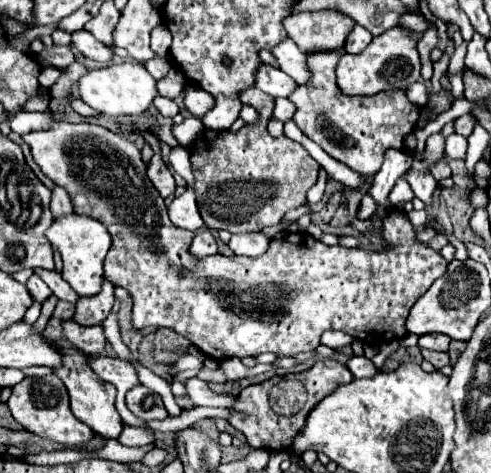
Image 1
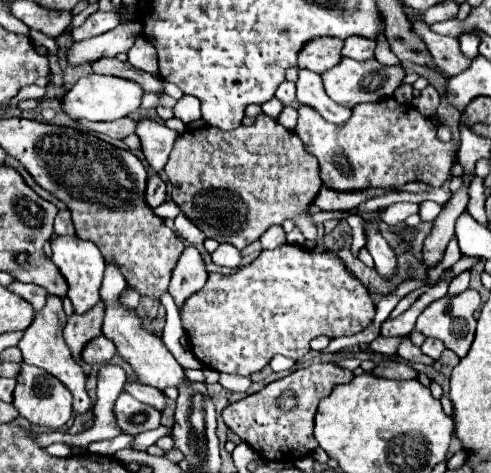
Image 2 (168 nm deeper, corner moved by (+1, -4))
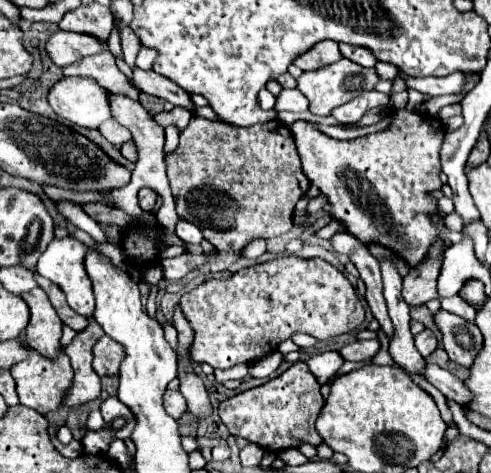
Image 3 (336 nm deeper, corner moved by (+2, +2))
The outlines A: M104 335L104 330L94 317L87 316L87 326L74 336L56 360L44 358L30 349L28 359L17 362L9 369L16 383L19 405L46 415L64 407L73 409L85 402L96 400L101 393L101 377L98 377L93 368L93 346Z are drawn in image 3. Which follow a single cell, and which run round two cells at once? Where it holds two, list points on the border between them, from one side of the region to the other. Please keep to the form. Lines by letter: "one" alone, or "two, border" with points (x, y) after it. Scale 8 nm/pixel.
A: two, border (63, 353), (69, 360), (73, 370), (72, 382), (63, 402), (64, 406)

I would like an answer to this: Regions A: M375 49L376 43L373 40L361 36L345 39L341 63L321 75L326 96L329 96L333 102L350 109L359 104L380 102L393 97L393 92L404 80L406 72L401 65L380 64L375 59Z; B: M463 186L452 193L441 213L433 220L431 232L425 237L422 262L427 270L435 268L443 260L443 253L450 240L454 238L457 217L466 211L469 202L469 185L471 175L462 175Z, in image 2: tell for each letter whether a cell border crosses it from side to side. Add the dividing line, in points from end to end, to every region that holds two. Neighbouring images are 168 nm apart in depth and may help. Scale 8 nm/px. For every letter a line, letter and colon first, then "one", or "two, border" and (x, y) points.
A: two, border (342, 57), (345, 56), (358, 61), (374, 59)
B: one

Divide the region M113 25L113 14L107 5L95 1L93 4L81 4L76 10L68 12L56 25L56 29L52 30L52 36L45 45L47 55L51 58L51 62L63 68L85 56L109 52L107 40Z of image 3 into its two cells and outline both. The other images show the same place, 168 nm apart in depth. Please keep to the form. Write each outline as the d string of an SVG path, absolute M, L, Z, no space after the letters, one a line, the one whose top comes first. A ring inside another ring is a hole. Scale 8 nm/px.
M93 2L81 4L76 10L68 12L56 28L62 31L88 33L107 41L114 25L113 14L107 5Z
M58 28L52 30L52 36L47 42L45 50L51 62L62 68L85 56L109 52L108 42L101 41L101 38L88 33L62 31Z

